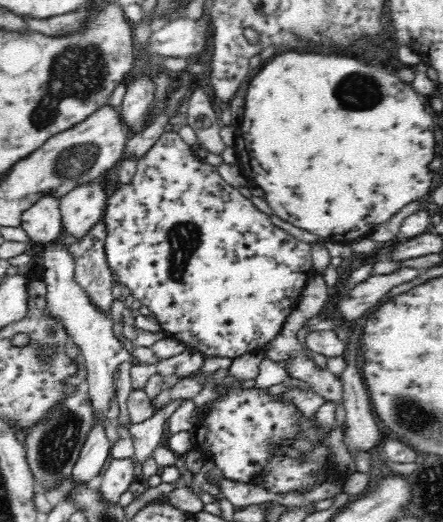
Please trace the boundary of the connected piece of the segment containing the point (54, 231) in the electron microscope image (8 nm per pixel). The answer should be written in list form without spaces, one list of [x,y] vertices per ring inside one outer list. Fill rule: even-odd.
[[[46,195],[36,201],[21,216],[22,230],[26,231],[28,242],[43,247],[56,242],[63,234],[59,200]]]

